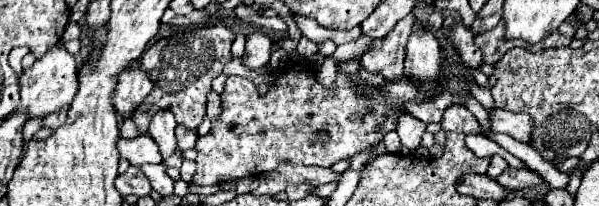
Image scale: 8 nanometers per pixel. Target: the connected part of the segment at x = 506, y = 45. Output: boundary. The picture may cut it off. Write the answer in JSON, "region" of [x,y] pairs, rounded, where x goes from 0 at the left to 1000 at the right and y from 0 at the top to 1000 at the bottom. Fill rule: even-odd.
{"region":[[[835,97],[821,146],[808,155],[808,165],[798,165],[791,184],[791,214],[805,243],[808,262],[808,301],[811,311],[828,311],[848,243],[861,233],[861,223],[871,223],[878,233],[881,214],[868,184],[855,194],[855,184],[845,184],[845,136],[841,136],[841,97]]]}

